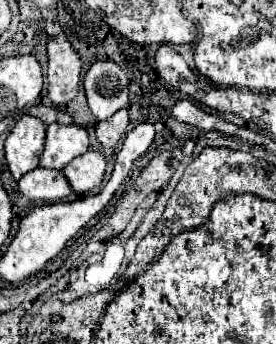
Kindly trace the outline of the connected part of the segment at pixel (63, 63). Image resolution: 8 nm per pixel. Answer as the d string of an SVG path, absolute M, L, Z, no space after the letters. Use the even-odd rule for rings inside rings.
M57 21L47 23L47 96L55 106L63 106L79 92L81 60Z

